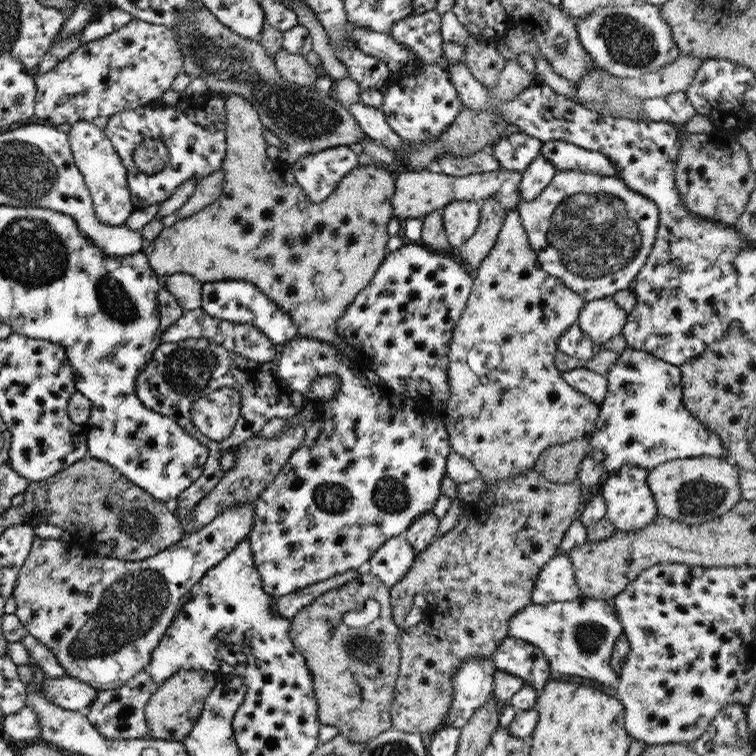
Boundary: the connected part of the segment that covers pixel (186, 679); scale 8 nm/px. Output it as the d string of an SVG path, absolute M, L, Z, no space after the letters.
M180 669L167 678L148 699L144 709L149 736L152 739L183 742L201 715L207 696L216 688L218 677L205 670Z

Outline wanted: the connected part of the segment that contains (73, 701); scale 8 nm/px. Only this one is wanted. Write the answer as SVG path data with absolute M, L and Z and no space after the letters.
M67 675L46 678L41 682L41 692L52 704L64 710L85 712L96 698L97 689Z

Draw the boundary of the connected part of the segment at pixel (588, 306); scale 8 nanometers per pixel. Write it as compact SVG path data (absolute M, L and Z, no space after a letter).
M612 297L595 298L585 301L577 325L589 340L597 342L602 349L605 342L621 334L628 315Z

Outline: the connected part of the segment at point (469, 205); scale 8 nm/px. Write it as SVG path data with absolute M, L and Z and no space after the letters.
M467 200L449 202L443 208L443 225L453 248L464 244L476 232L480 209L478 202Z

